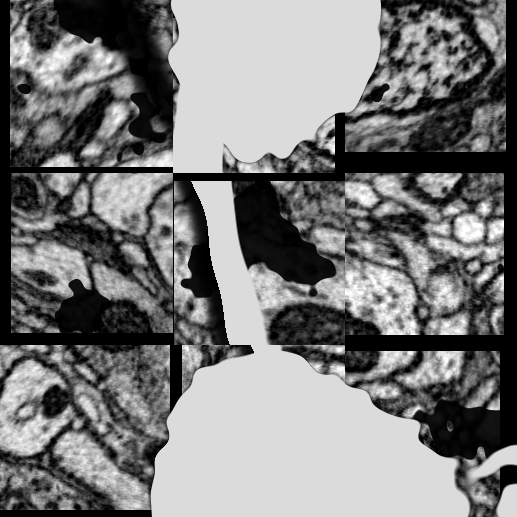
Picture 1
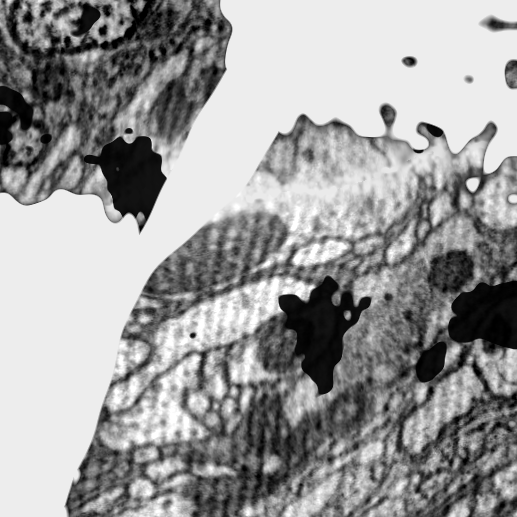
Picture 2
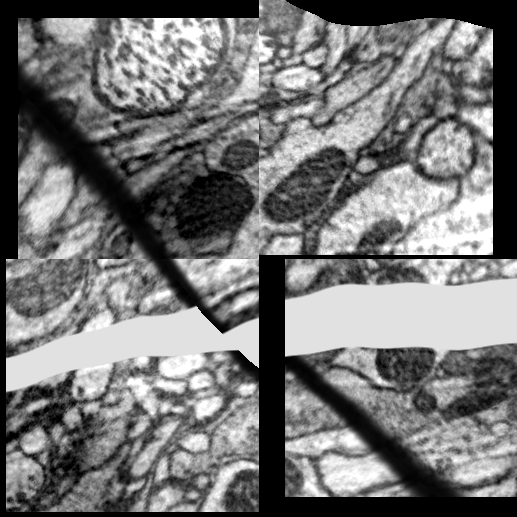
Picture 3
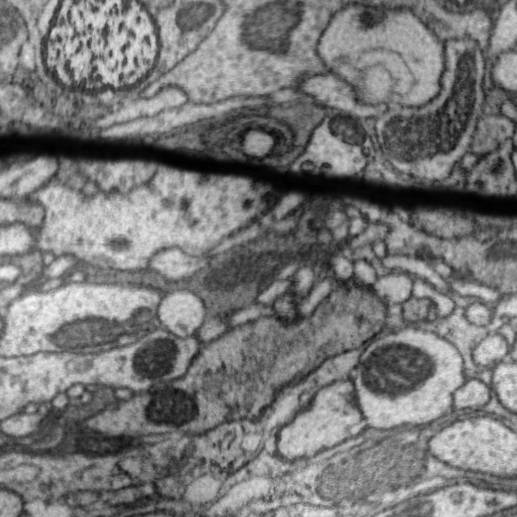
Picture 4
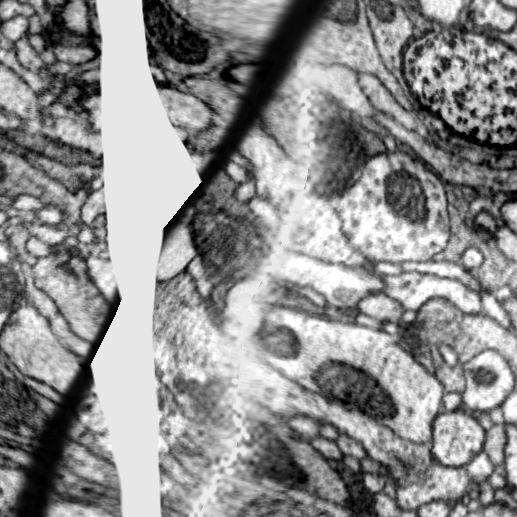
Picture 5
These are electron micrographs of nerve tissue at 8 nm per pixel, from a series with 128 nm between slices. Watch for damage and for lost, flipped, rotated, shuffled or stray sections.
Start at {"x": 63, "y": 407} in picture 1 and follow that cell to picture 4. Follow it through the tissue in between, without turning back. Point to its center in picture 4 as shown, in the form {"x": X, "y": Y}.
{"x": 407, "y": 378}

